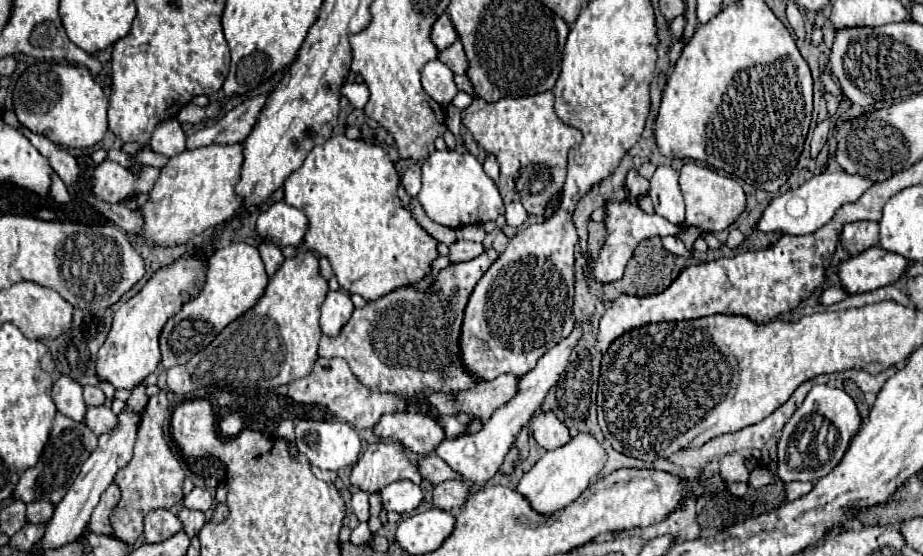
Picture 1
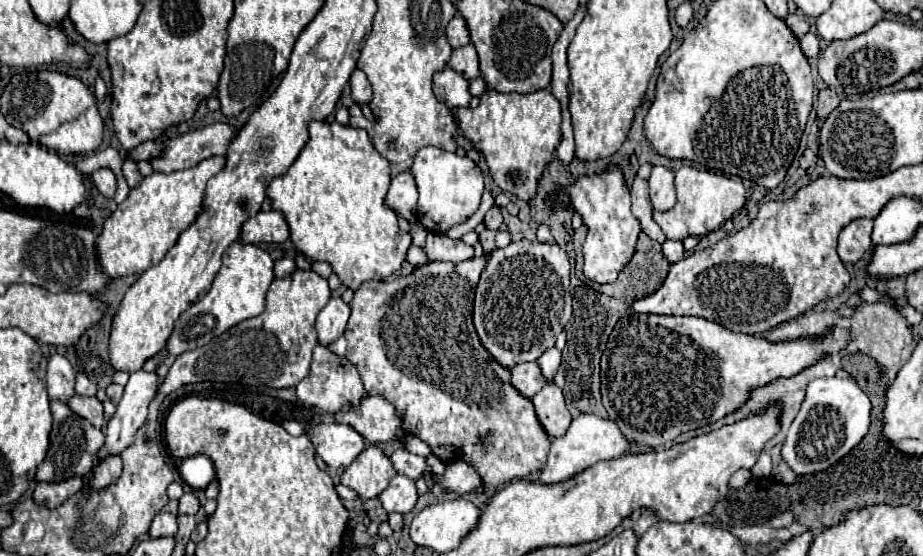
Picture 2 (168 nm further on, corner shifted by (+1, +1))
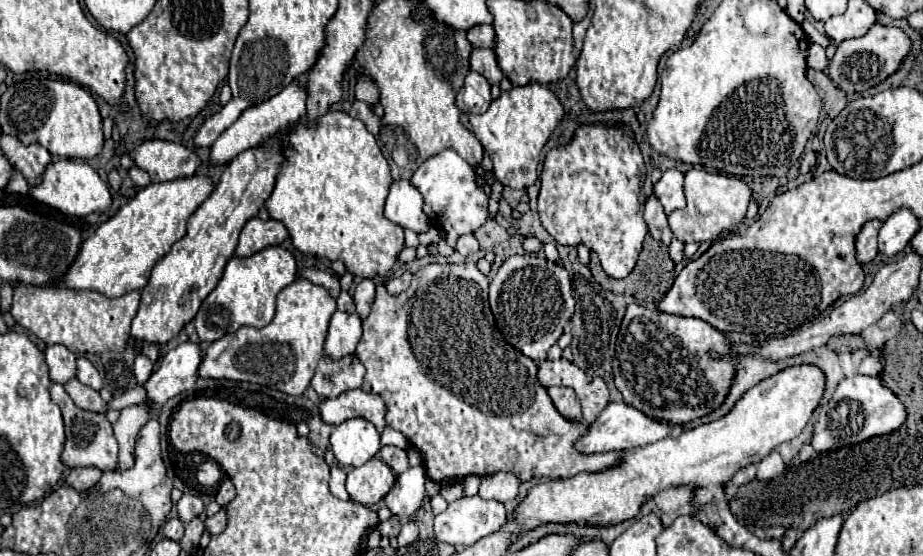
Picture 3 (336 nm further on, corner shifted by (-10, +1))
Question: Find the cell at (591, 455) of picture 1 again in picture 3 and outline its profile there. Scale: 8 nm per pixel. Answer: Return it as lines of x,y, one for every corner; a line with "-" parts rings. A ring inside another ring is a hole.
611,402
603,410
603,414
599,414
599,418
587,426
587,432
575,442
575,450
579,450
579,454
619,452
619,450
627,450
627,448
637,448
637,446
653,444
657,440
667,438
669,434
671,434
671,424
651,420
643,412
627,406
625,402
619,402
619,404

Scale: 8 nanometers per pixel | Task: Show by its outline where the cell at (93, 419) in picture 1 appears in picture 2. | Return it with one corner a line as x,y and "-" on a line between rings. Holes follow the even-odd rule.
74,394
66,404
76,414
80,414
82,418
86,418
92,426
96,426
96,428
104,426
104,410
102,410
102,402
98,398
88,398
88,396

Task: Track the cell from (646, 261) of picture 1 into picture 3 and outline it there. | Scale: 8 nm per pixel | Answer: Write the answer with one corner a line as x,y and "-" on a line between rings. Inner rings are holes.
647,234
647,238
645,238
645,242
643,242
643,250
641,250
641,254
639,254
639,260
637,260
637,266
633,268
633,272
627,276
627,278
623,278
623,280
615,280
615,278
609,278
603,270
601,270
601,266
599,266
599,258
595,252
590,252
590,262
589,262
589,270
591,270
591,274
593,278
595,278
596,282
599,282
605,290
611,290
613,294
631,294
631,296
635,296
639,302
659,302
665,294
667,294
667,290
673,286
673,280
675,280
675,264
673,264
673,260
671,260
671,256
669,256
669,248
667,246
663,246
663,242
657,242
657,240
653,240
649,234

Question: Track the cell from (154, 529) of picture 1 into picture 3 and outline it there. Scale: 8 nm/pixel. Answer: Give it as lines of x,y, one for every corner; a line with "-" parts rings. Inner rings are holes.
169,518
165,524
163,524
163,534
167,536
167,538
171,538
171,540
181,540
181,536
183,536
183,532
185,532
185,526
183,526
183,522
179,520
179,518

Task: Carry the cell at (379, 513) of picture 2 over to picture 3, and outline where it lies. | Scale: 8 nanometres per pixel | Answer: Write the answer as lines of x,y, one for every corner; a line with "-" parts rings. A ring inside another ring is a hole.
391,516
389,520
379,522
379,530
381,530
381,534
383,534
383,536
387,536
387,538
397,536
397,534
399,534
399,530
401,530
401,522
399,522
399,518
397,518
397,516

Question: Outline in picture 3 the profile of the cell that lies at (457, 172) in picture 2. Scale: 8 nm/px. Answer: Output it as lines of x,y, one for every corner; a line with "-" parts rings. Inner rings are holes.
443,150
431,158
427,158
417,172
411,176
413,186
425,198
425,214
429,216
431,226
447,232
447,242
453,246
461,234
473,234
489,220
489,196
477,184
473,166
455,154
455,150

